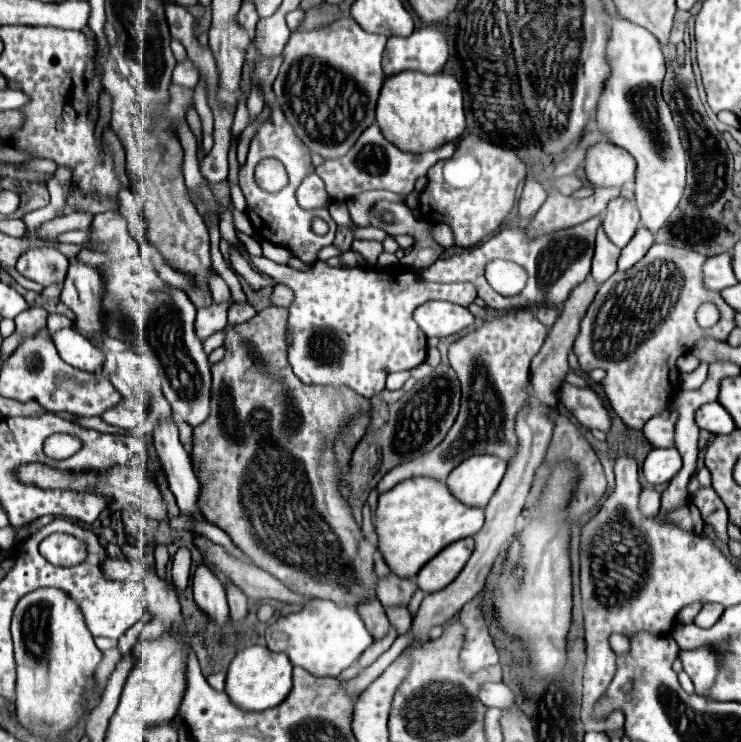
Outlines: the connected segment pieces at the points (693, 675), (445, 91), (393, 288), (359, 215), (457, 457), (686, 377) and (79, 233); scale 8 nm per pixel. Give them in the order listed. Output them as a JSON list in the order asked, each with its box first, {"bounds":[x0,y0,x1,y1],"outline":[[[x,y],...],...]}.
[{"bounds":[679,648,717,696],"outline":[[[695,648],[695,650],[681,650],[679,658],[683,662],[683,670],[695,684],[695,692],[705,696],[717,678],[717,656],[709,652],[709,648]]]},{"bounds":[375,72,465,154],"outline":[[[401,72],[389,76],[381,88],[375,120],[383,136],[397,144],[403,152],[421,154],[439,148],[445,142],[455,142],[465,130],[463,92],[459,82],[449,74],[423,74],[423,72]]]},{"bounds":[251,256,477,398],"outline":[[[251,256],[251,262],[259,268],[259,272],[271,276],[271,278],[277,278],[279,282],[287,284],[293,294],[295,294],[295,302],[289,306],[289,324],[293,326],[291,328],[291,334],[289,334],[289,362],[293,366],[293,372],[305,382],[305,384],[331,384],[331,386],[339,386],[339,384],[345,384],[349,388],[353,388],[355,392],[359,392],[361,396],[365,398],[371,398],[375,394],[379,394],[383,388],[385,388],[385,378],[387,374],[391,372],[399,372],[399,370],[411,370],[419,364],[425,362],[425,356],[427,356],[427,338],[425,334],[421,332],[421,328],[415,324],[413,320],[413,310],[417,306],[421,306],[423,302],[427,300],[449,300],[453,304],[461,304],[461,306],[467,306],[471,304],[475,298],[477,298],[477,290],[473,284],[469,282],[455,282],[455,284],[431,284],[427,280],[423,280],[419,274],[415,274],[411,268],[405,268],[405,266],[393,266],[393,268],[331,268],[327,262],[323,260],[317,260],[311,270],[307,272],[299,272],[299,270],[293,270],[289,266],[283,266],[283,264],[277,264],[269,258],[257,258],[257,256]]]},{"bounds":[346,190,403,227],"outline":[[[372,190],[371,192],[361,193],[352,199],[349,199],[346,203],[354,224],[361,227],[369,226],[369,211],[379,200],[403,202],[403,198],[401,198],[399,194],[393,194],[393,192],[386,190]]]},{"bounds":[377,308,547,492],"outline":[[[523,308],[523,310],[503,312],[501,316],[493,316],[481,328],[469,332],[467,336],[463,336],[461,340],[451,344],[451,348],[449,348],[449,358],[451,360],[449,362],[451,362],[451,368],[457,372],[457,378],[459,378],[459,384],[461,384],[459,416],[457,416],[455,424],[451,426],[451,430],[447,432],[445,440],[441,444],[437,444],[437,448],[433,448],[433,452],[427,452],[425,456],[419,456],[417,460],[409,460],[405,464],[399,464],[391,472],[387,472],[387,476],[377,486],[379,492],[387,492],[395,484],[399,484],[403,480],[409,480],[409,478],[417,478],[417,476],[425,476],[425,478],[445,482],[449,472],[461,460],[465,460],[467,456],[473,456],[473,454],[493,454],[493,456],[501,456],[505,462],[509,462],[517,454],[515,420],[517,420],[517,412],[521,412],[521,408],[525,408],[525,384],[529,380],[529,364],[531,364],[533,356],[539,352],[539,348],[543,346],[545,336],[547,336],[547,326],[543,326],[531,314],[531,310]]]},{"bounds":[681,362,707,390],"outline":[[[701,362],[697,366],[697,370],[689,372],[689,374],[681,374],[681,388],[683,390],[695,390],[699,388],[707,378],[707,362]]]},{"bounds":[57,230,89,244],"outline":[[[73,230],[57,236],[59,242],[69,242],[69,244],[83,244],[87,238],[89,238],[89,230]]]}]

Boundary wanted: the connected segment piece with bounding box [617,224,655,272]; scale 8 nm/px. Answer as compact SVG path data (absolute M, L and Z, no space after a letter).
M641 224L637 228L637 236L633 236L633 240L621 250L619 260L617 260L617 270L623 272L623 270L631 268L633 264L637 264L647 254L647 250L651 248L653 242L655 242L653 240L653 234L649 234L647 228Z

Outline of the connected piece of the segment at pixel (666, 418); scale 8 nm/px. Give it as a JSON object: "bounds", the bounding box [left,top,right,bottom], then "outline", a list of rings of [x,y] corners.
{"bounds":[643,404,675,448],"outline":[[[671,404],[665,412],[653,416],[645,426],[643,426],[643,436],[653,448],[671,448],[675,446],[675,404]]]}

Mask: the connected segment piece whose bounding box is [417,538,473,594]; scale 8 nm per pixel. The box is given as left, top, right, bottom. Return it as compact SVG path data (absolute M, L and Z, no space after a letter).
M473 538L457 540L449 544L449 548L441 550L433 560L429 560L417 574L417 584L425 594L437 592L453 582L463 566L467 564L473 552Z

